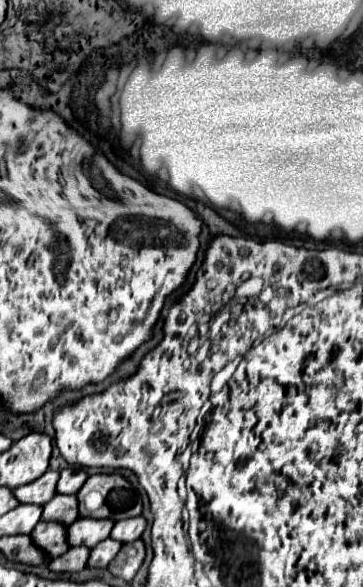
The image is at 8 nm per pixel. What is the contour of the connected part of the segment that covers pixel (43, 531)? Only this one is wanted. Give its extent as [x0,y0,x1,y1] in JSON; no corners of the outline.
[31,522,69,560]

